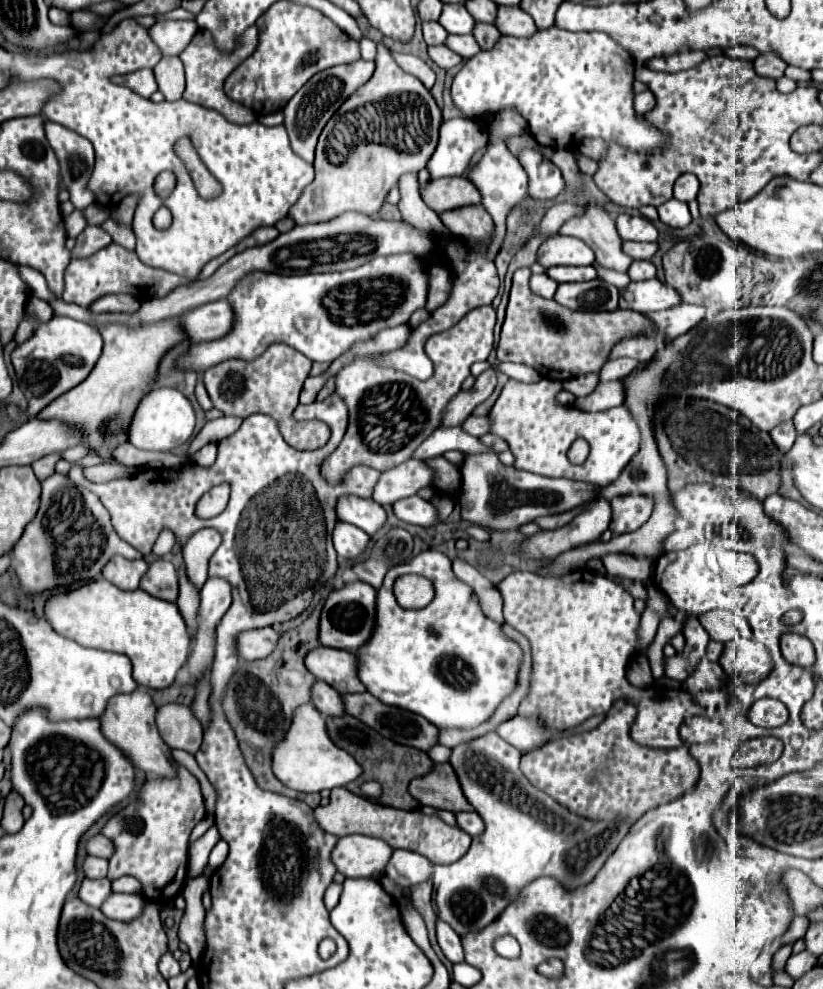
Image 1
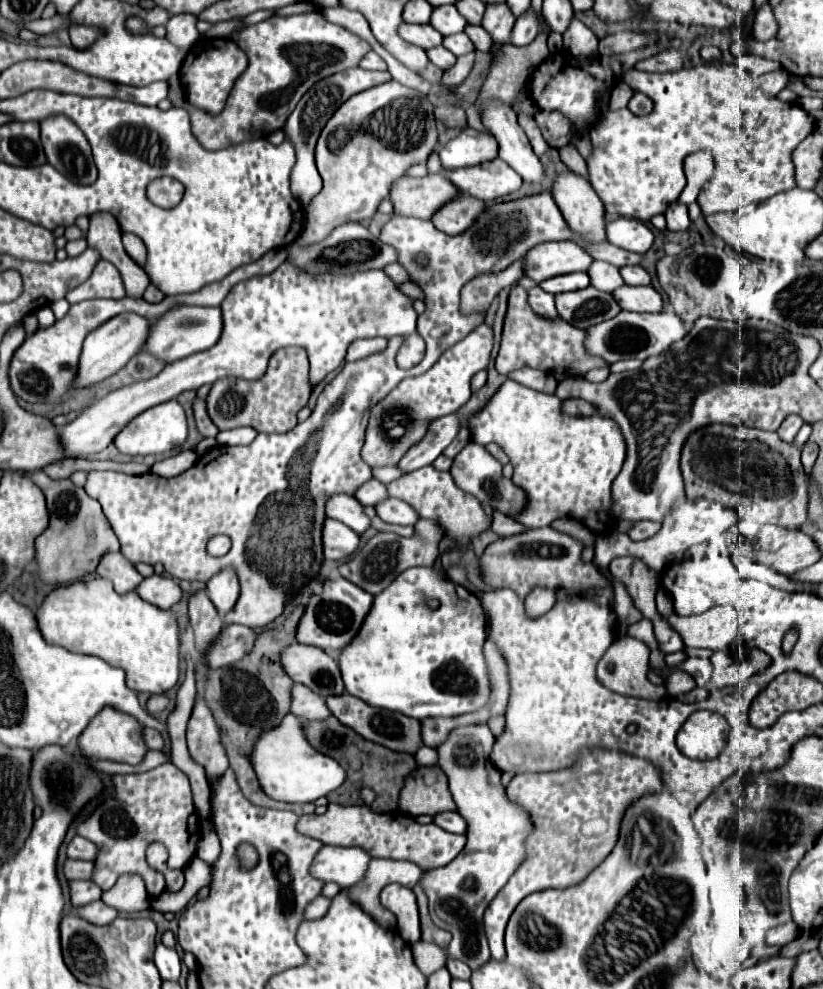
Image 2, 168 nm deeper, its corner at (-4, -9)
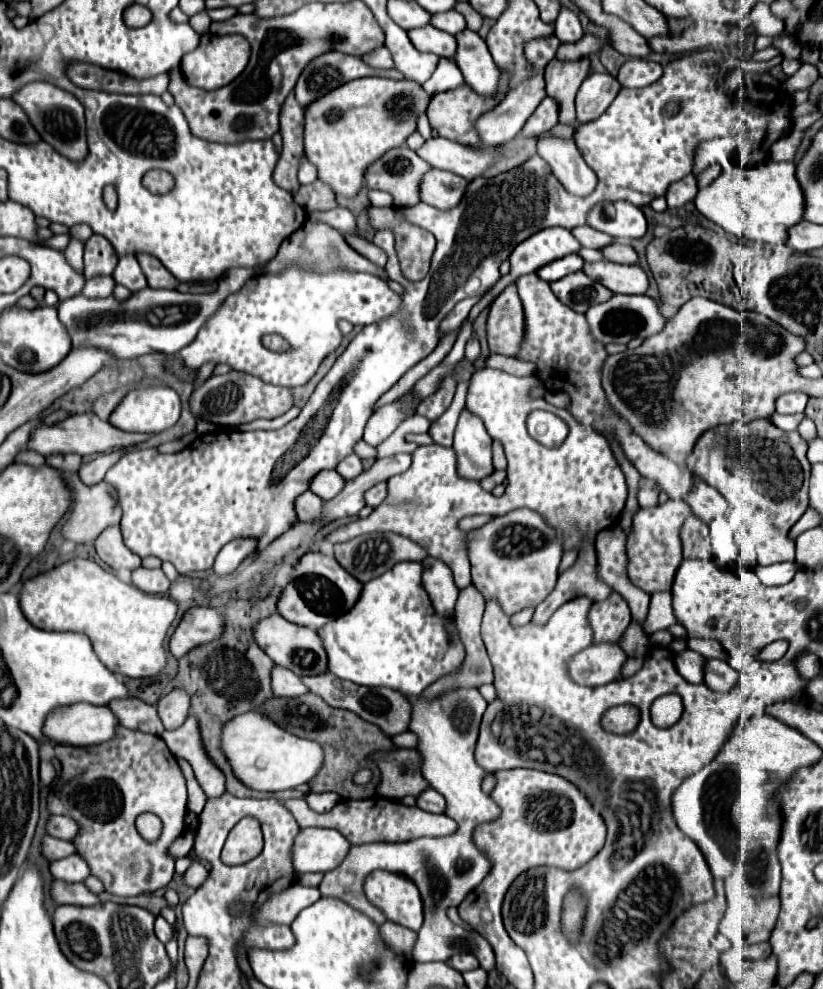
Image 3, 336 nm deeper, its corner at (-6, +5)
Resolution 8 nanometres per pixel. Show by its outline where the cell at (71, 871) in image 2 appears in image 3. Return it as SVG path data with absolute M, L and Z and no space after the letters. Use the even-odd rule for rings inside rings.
M51 836L43 838L43 854L49 860L61 860L67 858L71 854L77 854L77 848L73 842L65 842L65 840L55 840Z

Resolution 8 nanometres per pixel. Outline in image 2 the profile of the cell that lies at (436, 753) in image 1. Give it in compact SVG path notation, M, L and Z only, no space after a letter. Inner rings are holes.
M423 746L421 750L415 752L415 760L419 766L435 766L437 764L437 752L429 746Z

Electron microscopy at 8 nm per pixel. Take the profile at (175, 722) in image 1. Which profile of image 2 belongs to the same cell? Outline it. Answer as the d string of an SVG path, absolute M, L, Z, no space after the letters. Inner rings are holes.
M145 728L145 746L149 750L161 750L163 748L163 738L157 730L153 728Z

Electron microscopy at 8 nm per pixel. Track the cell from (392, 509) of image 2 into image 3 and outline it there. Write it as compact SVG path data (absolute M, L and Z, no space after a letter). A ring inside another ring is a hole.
M379 482L371 490L365 492L365 502L371 508L377 508L385 498L387 498L387 484L385 482Z

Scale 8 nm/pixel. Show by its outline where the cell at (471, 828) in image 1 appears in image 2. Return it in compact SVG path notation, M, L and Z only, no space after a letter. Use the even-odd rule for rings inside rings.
M439 812L433 816L433 822L439 824L443 830L449 830L455 834L465 832L465 820L457 812Z

